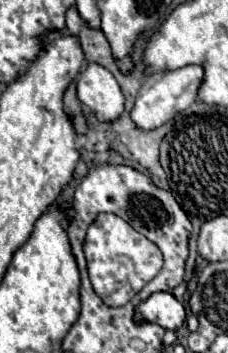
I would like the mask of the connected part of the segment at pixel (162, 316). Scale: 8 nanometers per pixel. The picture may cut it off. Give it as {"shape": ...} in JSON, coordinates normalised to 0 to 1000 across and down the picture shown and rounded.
{"shape":[[[680,827],[610,861],[601,895],[662,907],[724,935],[785,935],[811,912],[811,873],[741,827]]]}

